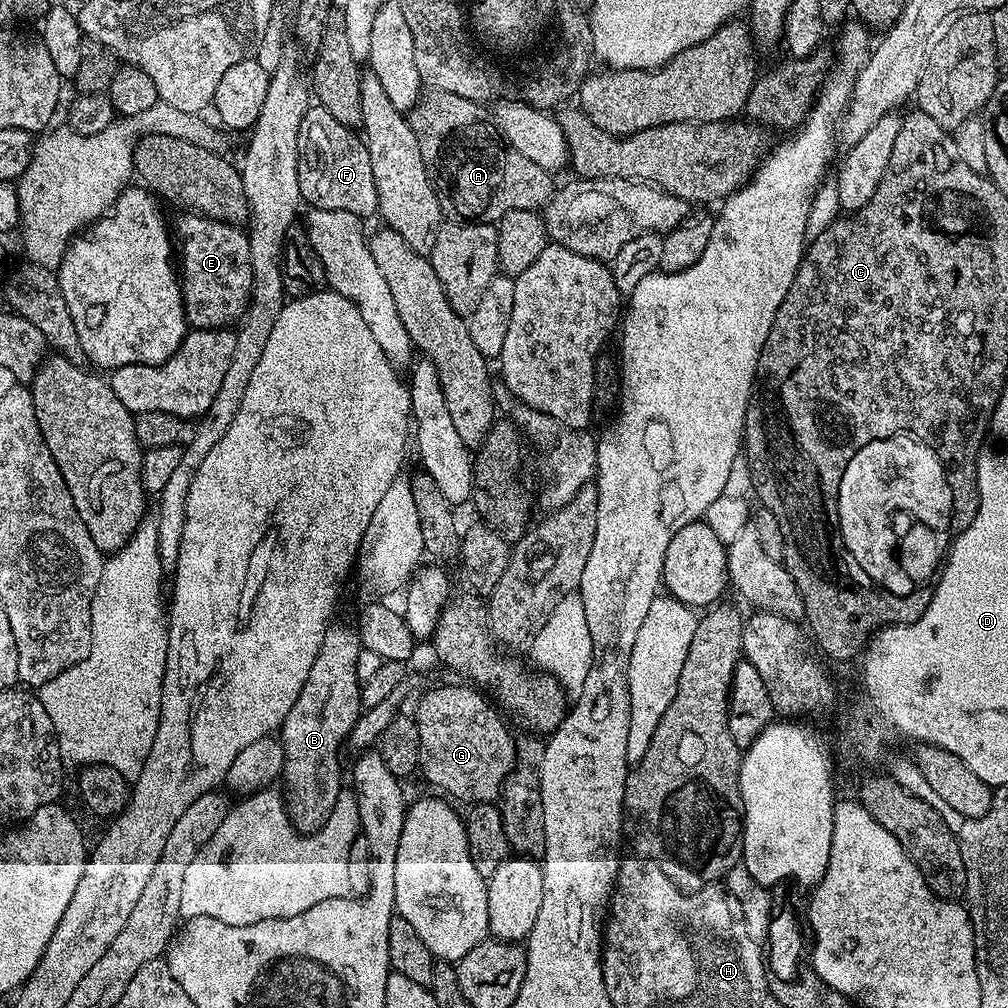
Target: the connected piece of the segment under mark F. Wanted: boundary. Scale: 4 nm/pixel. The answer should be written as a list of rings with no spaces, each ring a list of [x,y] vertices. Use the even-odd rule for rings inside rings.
[[[312,106],[305,112],[298,138],[297,170],[298,186],[305,205],[346,210],[361,218],[377,215],[380,203],[368,147],[353,129],[342,126],[330,110]]]

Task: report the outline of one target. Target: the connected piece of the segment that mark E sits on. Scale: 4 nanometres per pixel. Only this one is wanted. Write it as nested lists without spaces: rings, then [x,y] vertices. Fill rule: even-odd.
[[[186,214],[174,224],[178,237],[178,275],[184,299],[184,317],[193,329],[228,328],[240,322],[252,300],[252,268],[249,233],[243,227],[197,214]]]

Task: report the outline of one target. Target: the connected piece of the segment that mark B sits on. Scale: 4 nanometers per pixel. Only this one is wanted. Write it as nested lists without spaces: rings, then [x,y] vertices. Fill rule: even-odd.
[[[329,624],[318,658],[310,666],[310,678],[298,694],[298,702],[286,714],[278,736],[284,746],[282,784],[288,787],[286,803],[293,824],[307,834],[327,820],[342,791],[340,785],[340,747],[362,715],[358,676],[358,656],[362,649],[360,633],[348,624]]]

